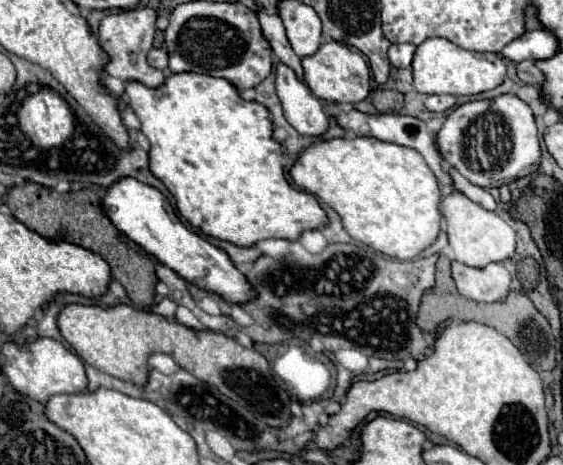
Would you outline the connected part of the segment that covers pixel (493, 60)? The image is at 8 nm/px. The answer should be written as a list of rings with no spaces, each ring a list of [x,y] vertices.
[[[441,37],[427,39],[417,47],[413,55],[411,71],[413,71],[413,87],[419,93],[425,93],[425,95],[449,93],[449,95],[467,95],[467,97],[495,89],[505,81],[505,75],[507,75],[505,61],[499,55],[465,51]]]

